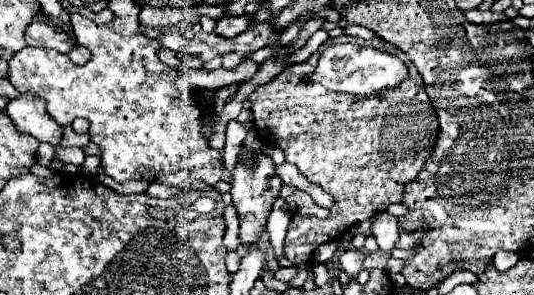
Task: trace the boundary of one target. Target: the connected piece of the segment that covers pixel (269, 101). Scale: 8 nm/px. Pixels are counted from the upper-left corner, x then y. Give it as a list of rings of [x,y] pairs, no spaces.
[[[314,52],[306,62],[290,64],[282,74],[278,74],[268,84],[258,86],[248,96],[258,136],[282,148],[286,154],[286,162],[296,164],[310,182],[318,182],[336,200],[326,222],[318,222],[318,218],[292,216],[286,234],[286,256],[292,264],[308,264],[320,244],[334,240],[352,224],[370,220],[374,214],[384,212],[388,204],[402,202],[404,186],[418,176],[422,162],[426,162],[430,156],[434,136],[438,136],[438,116],[428,94],[424,92],[424,82],[416,68],[410,66],[410,78],[406,82],[378,96],[350,96],[328,92],[326,98],[320,98],[320,86],[310,80],[318,58],[320,52]]]

